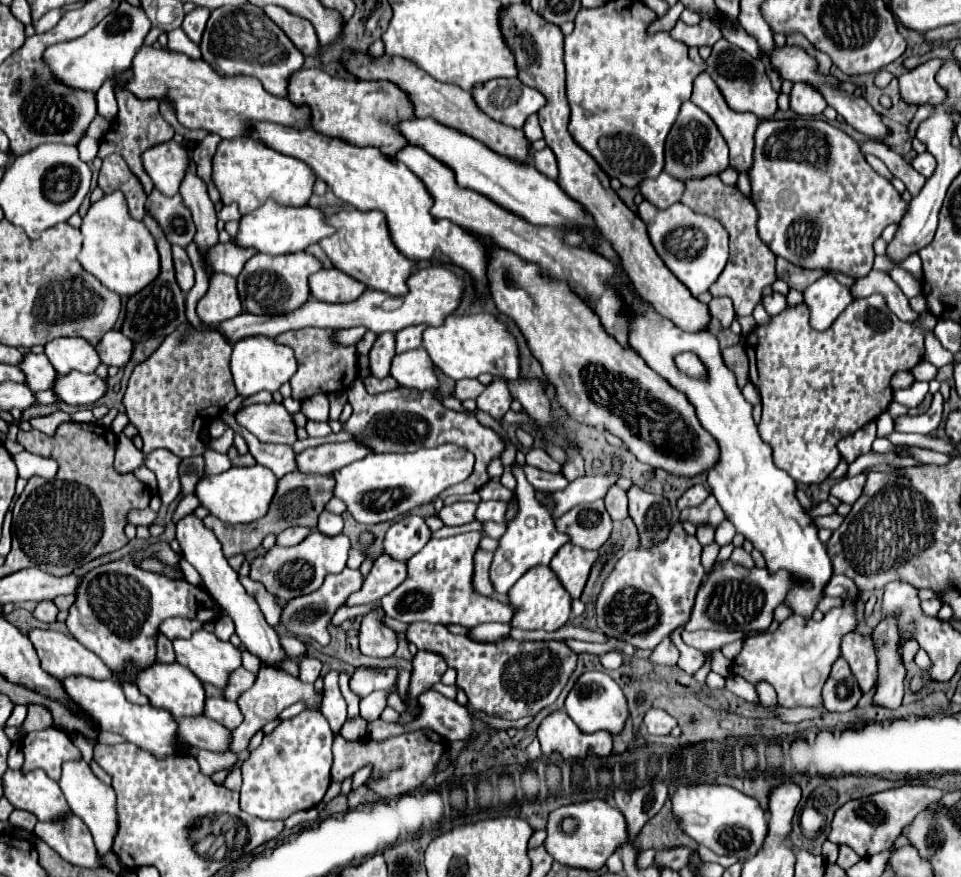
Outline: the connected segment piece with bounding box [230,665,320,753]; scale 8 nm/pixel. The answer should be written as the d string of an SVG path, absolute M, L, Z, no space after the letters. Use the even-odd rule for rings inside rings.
M262 665L260 671L258 671L258 675L256 675L254 685L252 685L248 691L244 691L244 693L238 697L238 701L236 701L238 707L240 707L240 711L242 711L242 715L244 715L244 721L232 731L230 751L242 753L242 751L248 747L248 743L250 743L250 739L254 737L256 731L260 731L266 723L274 721L288 705L294 705L294 703L298 703L298 701L306 701L306 705L314 705L314 709L316 709L318 703L320 703L320 697L316 695L316 691L314 691L312 685L304 685L300 679L292 677L290 673L286 673L286 671L282 671L282 669Z

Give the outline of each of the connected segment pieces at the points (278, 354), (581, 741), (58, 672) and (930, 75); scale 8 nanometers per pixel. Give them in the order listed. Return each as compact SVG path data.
M246 337L244 341L236 341L232 349L232 375L236 383L236 391L240 397L250 397L258 391L278 391L290 377L296 373L298 363L294 351L286 345L278 345L268 337Z
M556 711L540 723L538 741L546 757L562 755L564 761L582 763L588 755L596 755L598 759L612 755L612 737L608 737L608 733L580 733L564 711Z
M30 629L28 633L40 665L56 679L68 675L86 675L92 679L110 679L112 671L72 635L46 629Z
M932 59L912 71L900 75L900 95L902 101L908 105L938 105L944 101L944 89L936 83L936 73L942 65L942 59Z

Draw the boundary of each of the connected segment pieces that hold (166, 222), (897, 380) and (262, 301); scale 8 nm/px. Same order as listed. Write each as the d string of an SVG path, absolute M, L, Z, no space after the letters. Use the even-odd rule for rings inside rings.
M154 189L146 201L146 211L150 211L156 217L172 245L180 245L186 249L192 243L196 227L190 209L184 205L180 195L166 197L158 189Z
M898 371L894 377L892 377L892 387L894 389L906 389L914 383L914 375L910 371Z
M298 251L292 255L256 253L244 267L244 273L238 277L238 289L240 299L244 301L244 309L256 315L284 315L296 311L310 299L308 279L320 269L322 261L306 251Z

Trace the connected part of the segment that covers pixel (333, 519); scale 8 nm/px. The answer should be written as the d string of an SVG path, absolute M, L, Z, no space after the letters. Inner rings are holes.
M322 511L320 513L320 519L318 519L318 531L328 535L328 537L334 537L338 533L342 533L342 527L344 527L344 521L340 515L336 513L330 513L330 511Z

